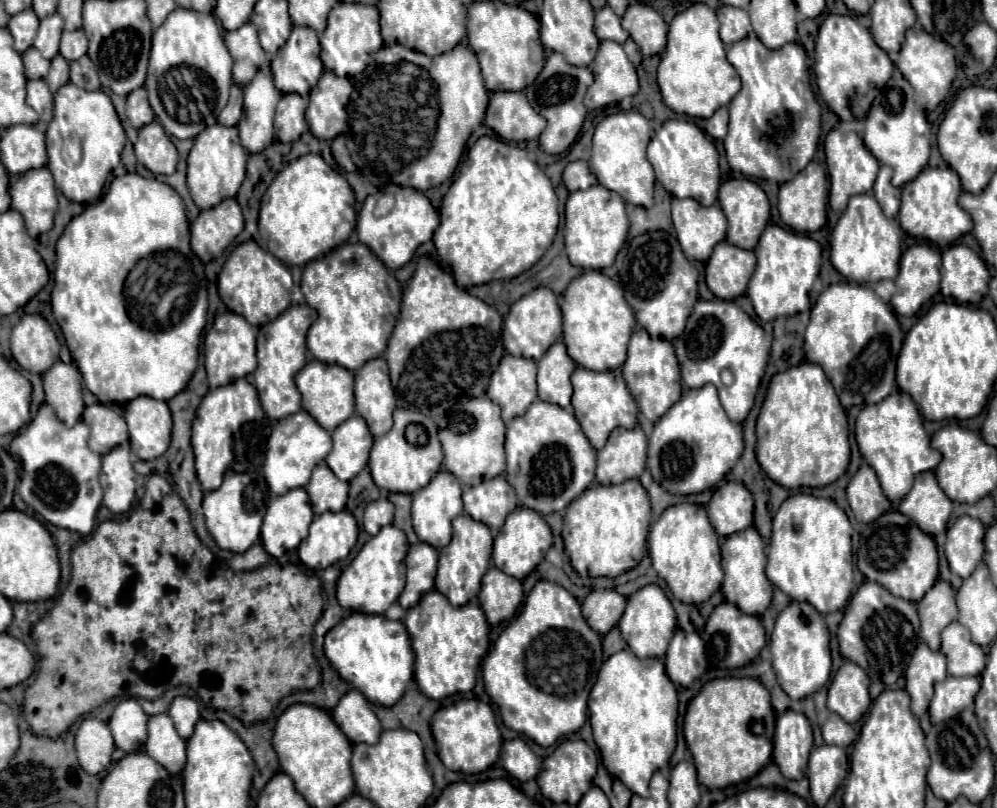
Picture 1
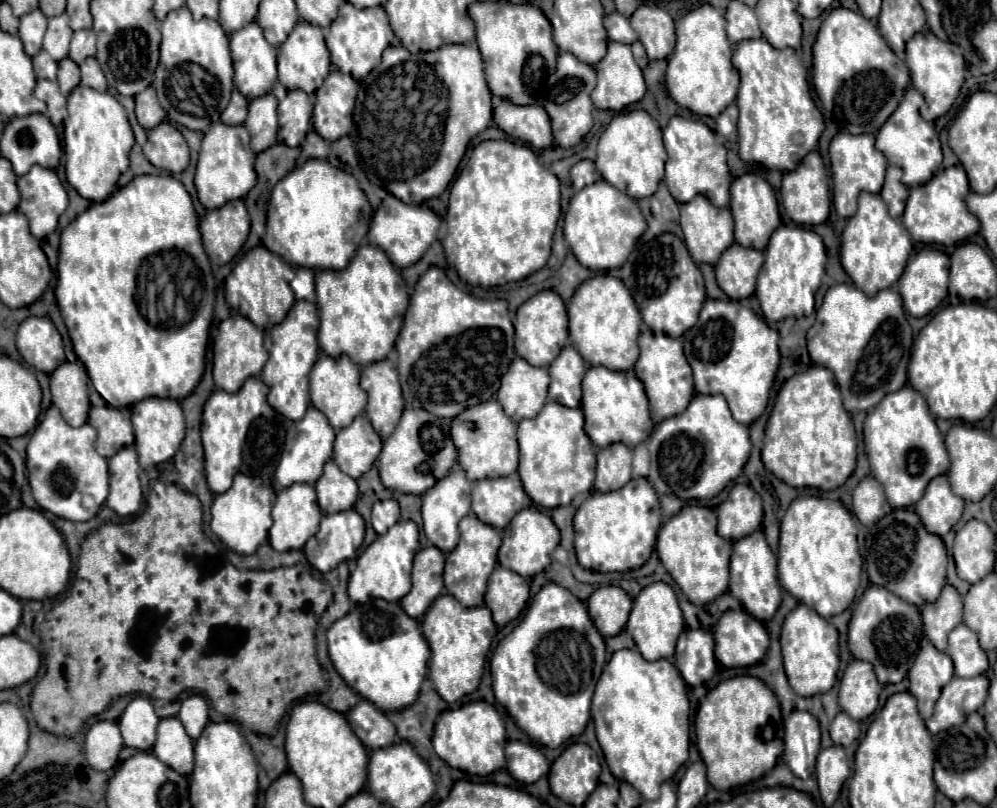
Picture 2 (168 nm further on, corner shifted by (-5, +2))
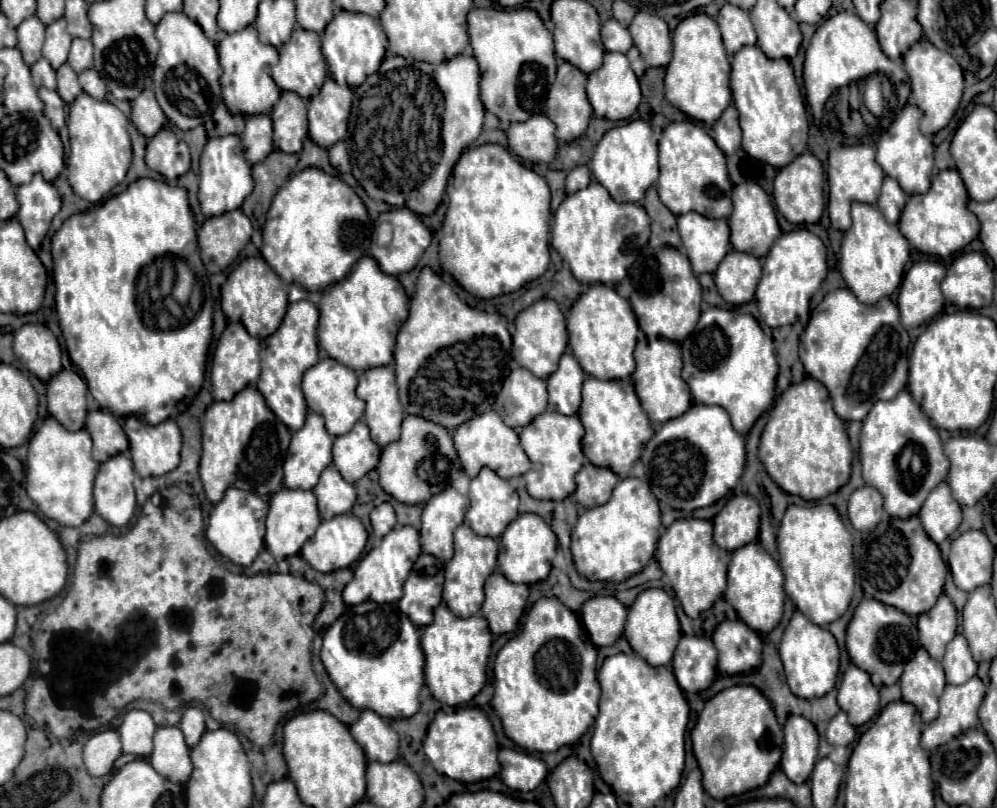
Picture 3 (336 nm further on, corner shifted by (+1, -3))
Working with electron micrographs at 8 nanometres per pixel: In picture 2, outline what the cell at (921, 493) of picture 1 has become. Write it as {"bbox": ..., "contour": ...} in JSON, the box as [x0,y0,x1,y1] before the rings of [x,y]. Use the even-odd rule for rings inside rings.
{"bbox":[915,474,963,536],"contour":[[[945,474],[931,480],[925,496],[915,504],[915,512],[927,526],[927,532],[945,536],[963,514],[963,498],[955,496]]]}

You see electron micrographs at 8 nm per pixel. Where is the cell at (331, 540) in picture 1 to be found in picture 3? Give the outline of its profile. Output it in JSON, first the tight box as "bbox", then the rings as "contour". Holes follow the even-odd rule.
{"bbox":[301,515,367,573],"contour":[[[337,515],[329,521],[323,521],[317,529],[317,533],[313,535],[313,539],[309,539],[309,543],[305,543],[305,547],[301,547],[301,557],[315,569],[321,573],[329,573],[335,569],[343,569],[343,567],[351,567],[363,553],[367,543],[367,531],[363,527],[363,523],[351,515]]]}

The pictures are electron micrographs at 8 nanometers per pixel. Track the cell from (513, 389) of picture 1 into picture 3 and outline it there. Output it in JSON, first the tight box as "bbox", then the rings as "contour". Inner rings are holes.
{"bbox":[495,367,547,427],"contour":[[[517,367],[509,373],[503,383],[501,395],[495,399],[495,411],[501,419],[513,427],[525,427],[533,417],[541,415],[547,409],[547,391],[545,379],[535,377],[531,371]]]}

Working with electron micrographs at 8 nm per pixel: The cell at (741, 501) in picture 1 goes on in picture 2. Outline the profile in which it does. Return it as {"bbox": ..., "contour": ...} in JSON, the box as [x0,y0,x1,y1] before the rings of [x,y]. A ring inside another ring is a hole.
{"bbox":[717,484,763,540],"contour":[[[735,484],[723,504],[717,508],[717,532],[729,540],[741,540],[761,528],[763,506],[759,494],[747,484]]]}

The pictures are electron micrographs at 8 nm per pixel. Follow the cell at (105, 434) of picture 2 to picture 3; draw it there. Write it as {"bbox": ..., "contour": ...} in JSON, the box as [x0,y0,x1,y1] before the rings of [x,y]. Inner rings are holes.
{"bbox":[85,411,129,463],"contour":[[[91,411],[87,415],[85,429],[93,439],[93,459],[99,463],[129,449],[129,441],[123,427],[109,411]]]}

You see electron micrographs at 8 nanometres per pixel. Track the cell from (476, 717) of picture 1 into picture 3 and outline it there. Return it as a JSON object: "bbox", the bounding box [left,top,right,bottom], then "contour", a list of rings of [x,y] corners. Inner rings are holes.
{"bbox":[423,707,499,783],"contour":[[[463,707],[453,713],[437,711],[435,719],[429,725],[427,737],[423,741],[425,755],[431,759],[437,773],[463,783],[475,783],[499,775],[497,763],[497,739],[491,721],[479,707]]]}

